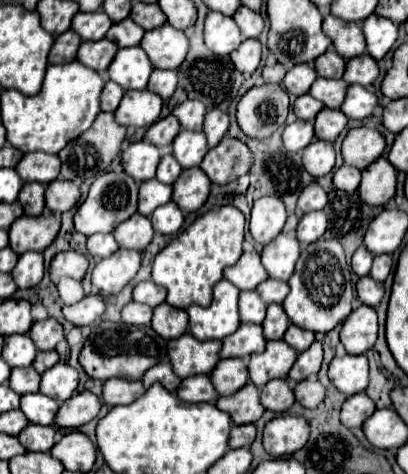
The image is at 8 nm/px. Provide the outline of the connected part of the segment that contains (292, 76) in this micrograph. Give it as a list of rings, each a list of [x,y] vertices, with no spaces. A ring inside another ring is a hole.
[[[296,65],[292,69],[288,69],[286,77],[284,77],[284,87],[288,93],[294,93],[294,95],[304,95],[310,91],[312,83],[316,81],[318,73],[314,67],[310,65]]]

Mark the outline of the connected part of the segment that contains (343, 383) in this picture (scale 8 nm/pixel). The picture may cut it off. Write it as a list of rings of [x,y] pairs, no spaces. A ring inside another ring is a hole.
[[[342,355],[334,357],[328,369],[330,381],[344,395],[360,393],[368,387],[368,359],[366,355]]]

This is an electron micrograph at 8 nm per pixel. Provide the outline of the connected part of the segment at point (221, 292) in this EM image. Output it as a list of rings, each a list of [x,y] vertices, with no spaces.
[[[218,281],[214,285],[214,299],[210,307],[190,305],[186,309],[190,315],[190,333],[200,341],[232,335],[240,327],[238,293],[240,289],[230,281]]]

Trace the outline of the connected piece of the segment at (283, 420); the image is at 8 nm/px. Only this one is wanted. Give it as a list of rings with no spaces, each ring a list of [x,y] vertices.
[[[278,415],[264,427],[264,449],[272,457],[290,457],[310,437],[310,425],[302,415]]]

